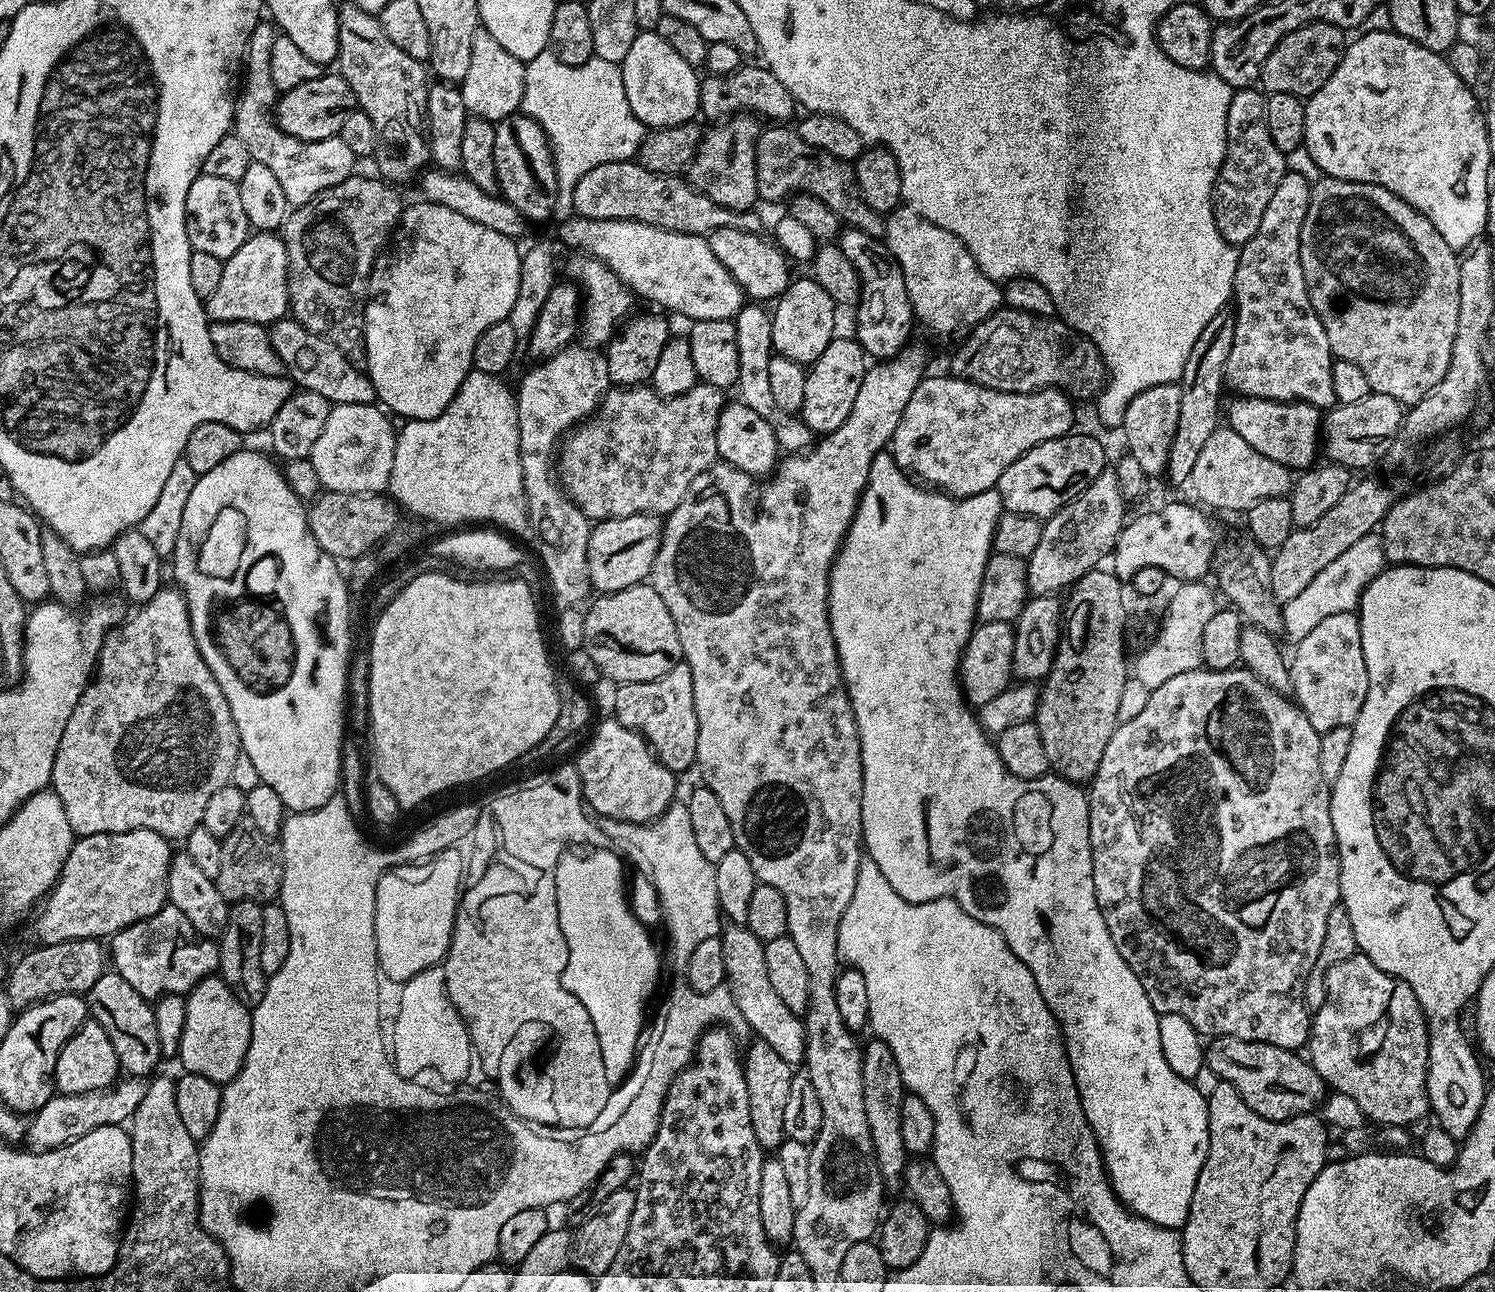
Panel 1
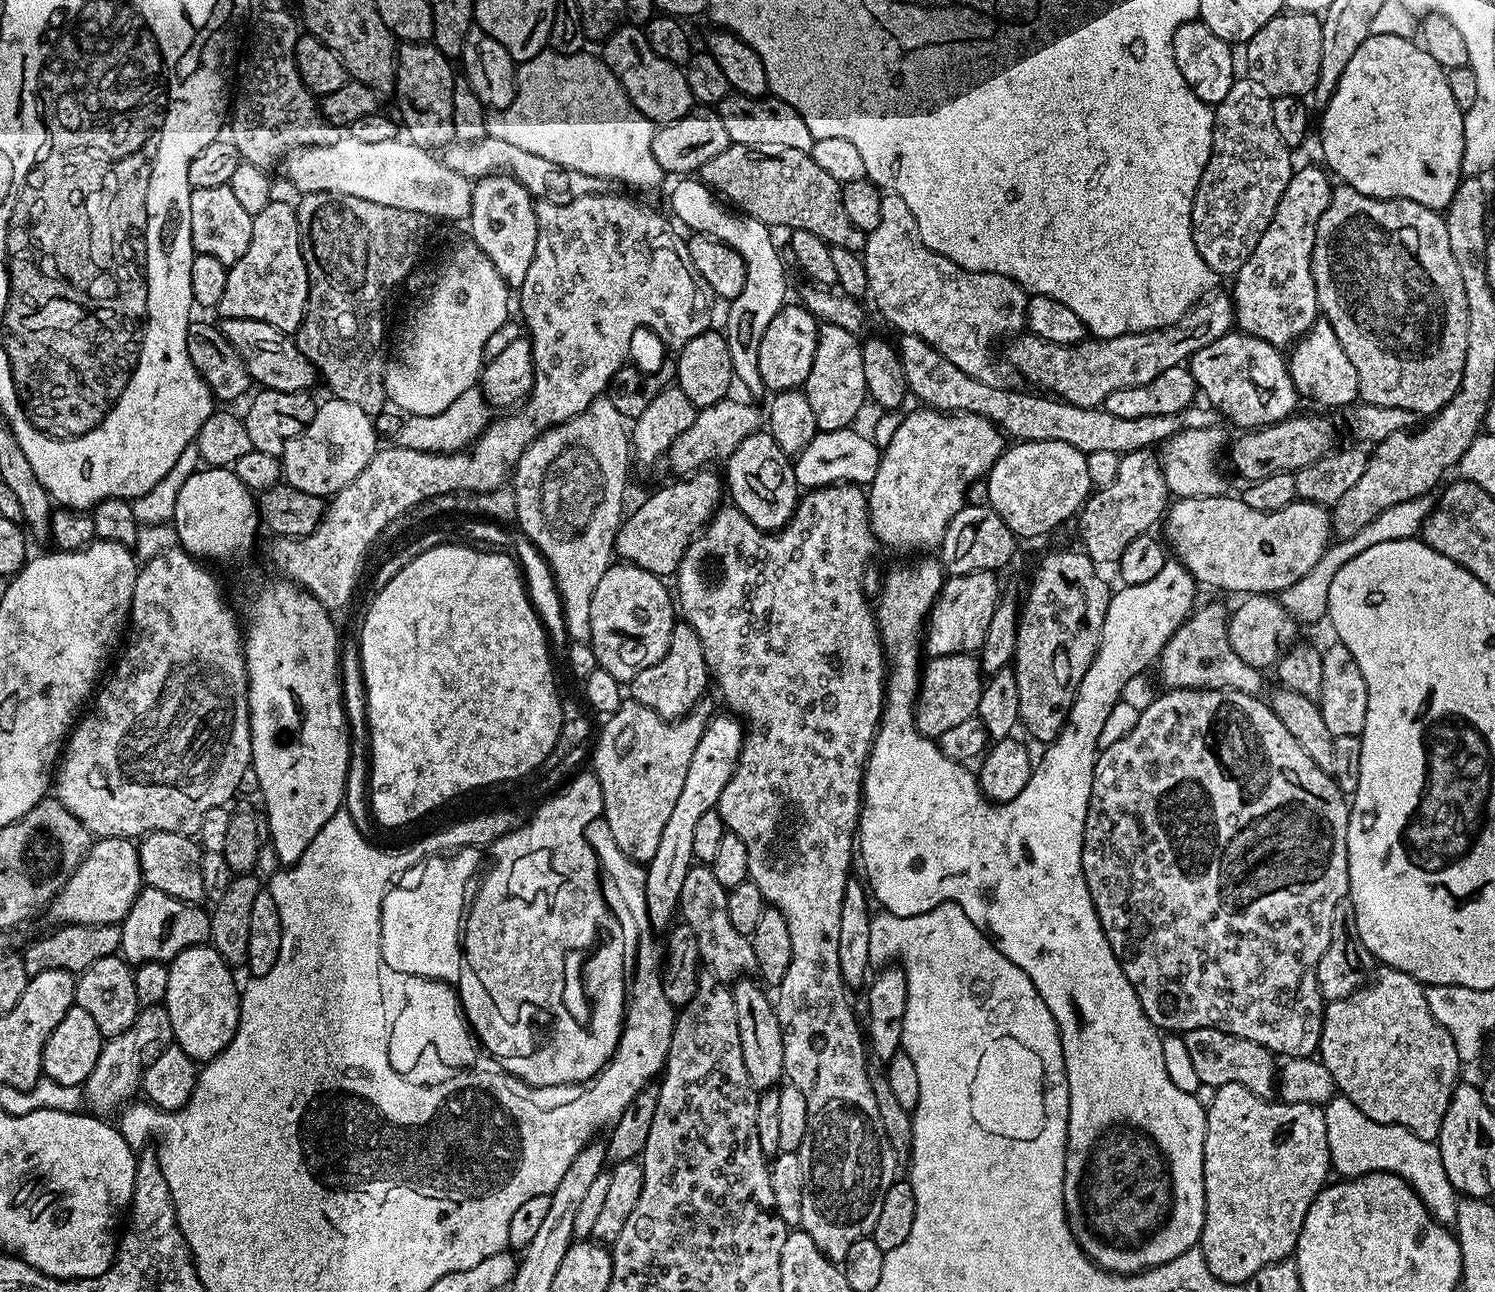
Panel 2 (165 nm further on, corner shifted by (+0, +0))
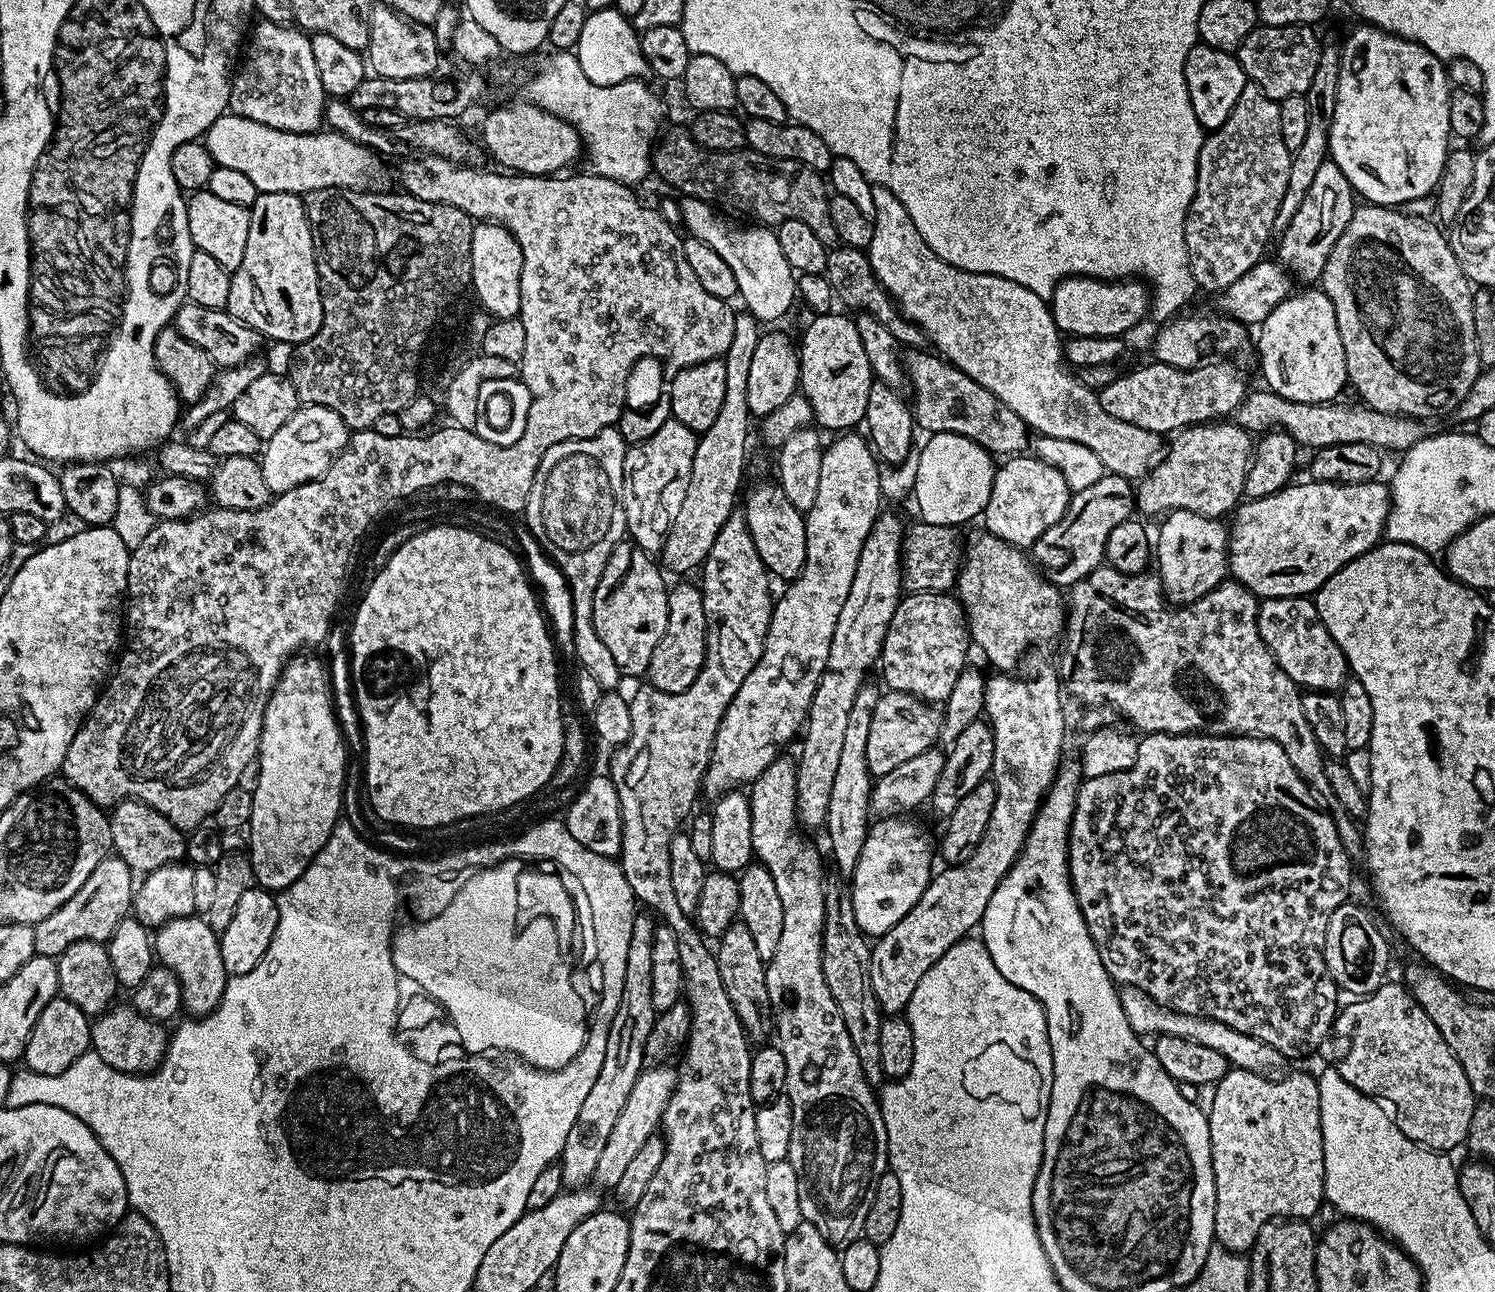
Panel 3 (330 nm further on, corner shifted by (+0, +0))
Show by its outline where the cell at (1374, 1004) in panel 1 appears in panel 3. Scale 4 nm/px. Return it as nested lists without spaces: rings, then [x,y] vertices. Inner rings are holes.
[[[1386,982],[1368,996],[1348,1003],[1352,1004],[1345,1008],[1343,1005],[1337,1011],[1334,1025],[1335,1035],[1348,1036],[1348,1049],[1338,1061],[1342,1078],[1346,1078],[1346,1082],[1350,1082],[1350,1086],[1357,1088],[1363,1096],[1371,1096],[1373,1100],[1387,1105],[1394,1113],[1396,1125],[1402,1134],[1416,1144],[1445,1154],[1451,1153],[1451,1148],[1459,1144],[1461,1147],[1468,1139],[1470,1118],[1474,1115],[1478,1097],[1466,1078],[1466,1070],[1462,1070],[1458,1058],[1454,1058],[1450,1046],[1446,1046],[1446,1038],[1442,1038],[1442,1034],[1438,1034],[1438,1026],[1430,1022],[1430,1014],[1418,1006],[1418,1002],[1400,982]]]

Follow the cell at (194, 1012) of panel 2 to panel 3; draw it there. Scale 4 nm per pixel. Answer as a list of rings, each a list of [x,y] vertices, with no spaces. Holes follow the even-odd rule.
[[[193,914],[160,925],[154,932],[154,956],[163,967],[174,970],[182,990],[182,1008],[189,1017],[209,1016],[222,1002],[229,975],[222,966],[219,935],[207,919]]]

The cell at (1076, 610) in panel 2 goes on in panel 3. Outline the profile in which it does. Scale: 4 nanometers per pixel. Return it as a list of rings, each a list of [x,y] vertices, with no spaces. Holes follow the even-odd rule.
[[[986,530],[979,531],[970,533],[968,544],[966,540],[963,545],[962,563],[956,577],[954,592],[968,618],[971,643],[975,647],[977,644],[984,651],[985,658],[996,667],[993,669],[1004,674],[1012,674],[1021,667],[1029,649],[1033,646],[1042,646],[1038,644],[1044,644],[1055,636],[1057,639],[1063,633],[1066,619],[1066,596],[1033,563],[1027,551],[1015,548],[1013,544],[1007,544],[1005,540]]]

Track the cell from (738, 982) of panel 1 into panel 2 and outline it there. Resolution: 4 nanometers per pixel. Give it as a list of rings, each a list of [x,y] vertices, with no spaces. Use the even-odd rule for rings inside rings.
[[[699,862],[693,863],[690,874],[682,886],[680,895],[679,915],[683,923],[694,930],[694,938],[698,938],[700,958],[705,969],[713,972],[720,982],[735,982],[745,974],[756,972],[756,959],[751,939],[738,930],[734,930],[734,922],[730,922],[728,913],[728,889],[714,878],[711,867]]]

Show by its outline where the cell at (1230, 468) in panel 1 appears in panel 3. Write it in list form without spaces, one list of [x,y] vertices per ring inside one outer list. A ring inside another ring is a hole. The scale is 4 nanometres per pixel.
[[[876,186],[873,187],[872,193],[874,194],[874,216],[872,217],[874,238],[870,238],[870,246],[866,249],[868,261],[881,287],[889,293],[899,308],[900,314],[915,323],[929,341],[933,340],[936,343],[934,345],[935,351],[958,370],[962,370],[967,376],[974,378],[974,382],[978,382],[978,386],[986,386],[986,390],[990,390],[990,394],[994,394],[1002,402],[1006,402],[1006,406],[1010,406],[1010,410],[1014,410],[1014,414],[1018,414],[1018,418],[1022,418],[1022,422],[1026,422],[1033,433],[1053,436],[1056,440],[1078,442],[1081,446],[1094,450],[1094,455],[1102,461],[1105,473],[1125,476],[1127,480],[1133,482],[1139,481],[1141,476],[1145,476],[1148,469],[1156,463],[1161,455],[1161,433],[1142,430],[1142,426],[1130,426],[1130,422],[1121,422],[1118,418],[1113,418],[1111,414],[1106,414],[1106,410],[1102,410],[1099,395],[1093,389],[1086,387],[1080,381],[1079,375],[1073,374],[1066,367],[1062,333],[1054,322],[1049,301],[1038,298],[1038,294],[1034,294],[1034,290],[1026,290],[1026,286],[1022,286],[1018,282],[1010,282],[1010,278],[1002,278],[985,272],[971,272],[950,266],[950,262],[938,258],[938,254],[934,254],[934,250],[930,250],[930,246],[926,246],[926,238],[922,238],[922,234],[918,234],[918,226],[914,226],[914,222],[910,222],[910,214],[906,214],[906,206],[902,206],[902,202],[898,202],[898,198],[894,198],[894,194],[890,190]]]

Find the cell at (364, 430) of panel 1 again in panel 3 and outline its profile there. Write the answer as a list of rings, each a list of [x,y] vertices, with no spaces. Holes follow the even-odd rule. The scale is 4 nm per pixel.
[[[306,404],[297,408],[296,413],[263,445],[258,457],[262,478],[274,494],[294,490],[306,482],[316,480],[334,462],[334,458],[348,444],[350,429],[344,419],[334,410],[317,404]]]

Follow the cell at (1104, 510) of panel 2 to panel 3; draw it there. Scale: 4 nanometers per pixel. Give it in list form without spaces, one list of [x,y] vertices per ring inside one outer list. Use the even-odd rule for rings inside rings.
[[[1106,474],[1094,486],[1072,492],[1066,510],[1046,534],[1037,538],[1030,556],[1041,572],[1057,586],[1077,584],[1086,574],[1105,563],[1104,547],[1114,526],[1129,519],[1134,512],[1134,484],[1125,476]]]

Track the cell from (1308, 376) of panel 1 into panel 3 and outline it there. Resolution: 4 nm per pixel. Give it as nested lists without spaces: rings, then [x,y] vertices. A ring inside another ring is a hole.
[[[1331,158],[1324,160],[1321,168],[1314,173],[1314,183],[1310,185],[1310,190],[1306,190],[1306,198],[1302,198],[1302,206],[1298,206],[1294,218],[1290,218],[1288,225],[1279,233],[1280,245],[1276,248],[1277,254],[1275,253],[1279,263],[1299,283],[1300,280],[1304,283],[1301,285],[1311,285],[1308,284],[1311,280],[1319,281],[1324,273],[1326,258],[1330,258],[1330,250],[1334,250],[1334,242],[1342,238],[1342,230],[1346,230],[1357,206],[1357,197],[1346,174],[1342,174],[1340,167]]]

